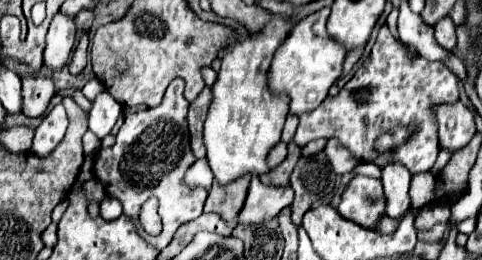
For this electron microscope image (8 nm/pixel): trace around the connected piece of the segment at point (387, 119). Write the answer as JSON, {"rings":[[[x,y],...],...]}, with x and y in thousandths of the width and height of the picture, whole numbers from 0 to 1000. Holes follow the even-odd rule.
{"rings":[[[801,96],[788,104],[788,127],[784,127],[784,150],[768,196],[768,219],[743,258],[743,273],[734,281],[734,296],[705,342],[701,373],[676,373],[664,412],[656,412],[651,427],[643,435],[627,435],[622,442],[622,481],[618,481],[618,504],[610,519],[610,542],[631,565],[635,550],[651,542],[651,535],[701,535],[710,542],[726,581],[734,581],[734,596],[776,627],[784,627],[788,642],[805,619],[805,612],[817,612],[817,619],[830,619],[834,635],[846,642],[851,665],[876,665],[876,658],[892,658],[905,627],[905,604],[909,604],[909,535],[905,535],[905,473],[900,473],[900,435],[896,419],[909,412],[909,404],[921,404],[921,396],[942,396],[954,381],[954,327],[950,327],[950,304],[921,258],[917,235],[884,235],[880,219],[871,212],[851,212],[846,188],[826,165]],[[817,481],[867,481],[871,504],[834,565],[817,573],[817,581],[805,581],[801,596],[793,596],[788,612],[772,588],[772,565],[776,565],[776,542],[784,519],[809,504]]]}

